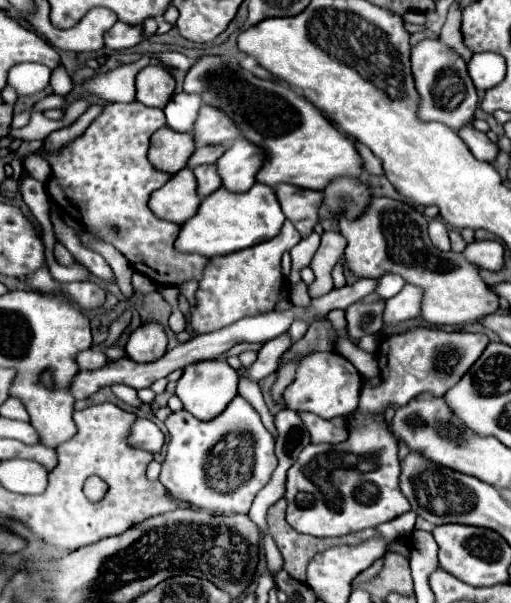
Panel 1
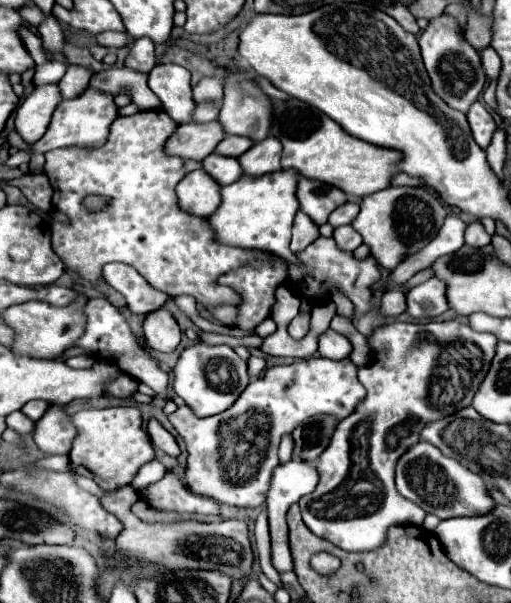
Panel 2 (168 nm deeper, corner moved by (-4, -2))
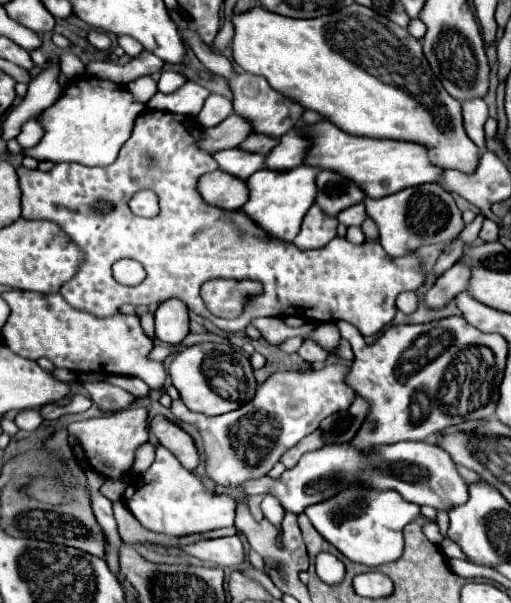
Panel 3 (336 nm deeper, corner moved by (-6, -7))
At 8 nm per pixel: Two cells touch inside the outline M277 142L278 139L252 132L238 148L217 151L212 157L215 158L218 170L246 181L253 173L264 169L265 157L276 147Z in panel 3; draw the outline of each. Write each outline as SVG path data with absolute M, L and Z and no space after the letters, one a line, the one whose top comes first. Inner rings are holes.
M250 133L248 137L242 140L238 145L239 150L248 151L249 153L259 153L268 155L274 147L276 147L278 139L270 138L268 135Z
M231 148L217 151L212 157L215 158L218 170L246 181L253 173L264 169L266 155Z

